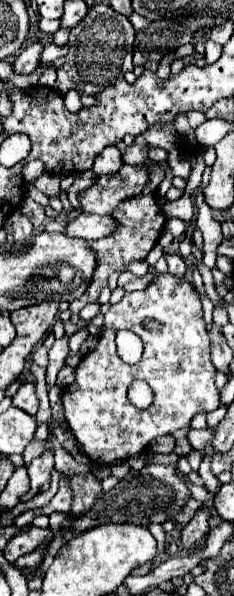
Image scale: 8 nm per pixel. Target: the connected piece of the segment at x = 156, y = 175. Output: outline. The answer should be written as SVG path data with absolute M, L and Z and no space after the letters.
M150 165L150 185L144 189L142 197L134 197L130 201L122 201L122 205L118 205L118 209L112 213L114 219L120 221L120 227L118 227L118 233L112 233L110 237L106 239L98 239L98 241L92 241L92 249L98 253L98 269L94 271L94 281L92 285L88 287L88 291L78 299L78 301L72 301L70 305L70 313L72 315L78 315L80 309L88 303L94 303L98 301L98 291L100 287L108 285L108 275L110 273L120 273L124 271L132 261L142 261L146 259L146 255L150 253L150 249L156 245L160 233L162 233L162 227L164 227L164 215L158 207L158 201L156 197L152 197L156 193L156 187L160 185L160 181L164 179L164 167L162 165Z

